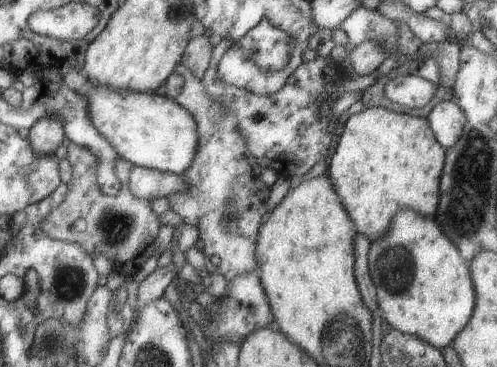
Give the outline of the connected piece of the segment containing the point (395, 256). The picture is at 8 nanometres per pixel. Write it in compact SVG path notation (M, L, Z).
M410 208L401 209L390 222L385 236L371 242L369 260L370 277L377 290L378 311L394 329L420 338L441 350L454 342L470 322L476 306L470 263L462 258L460 250L442 232L433 217L422 216Z

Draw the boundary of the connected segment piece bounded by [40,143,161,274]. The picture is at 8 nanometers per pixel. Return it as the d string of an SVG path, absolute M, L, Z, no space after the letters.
M70 143L68 161L72 166L72 179L68 184L68 193L64 202L51 210L44 222L40 224L42 232L54 239L80 244L92 257L102 254L113 267L134 266L134 270L124 270L124 274L136 274L136 270L156 252L156 238L161 227L161 220L156 216L151 203L136 198L128 189L132 168L135 166L125 159L116 162L116 175L122 185L122 190L116 195L106 195L96 184L98 158L90 154L88 148Z

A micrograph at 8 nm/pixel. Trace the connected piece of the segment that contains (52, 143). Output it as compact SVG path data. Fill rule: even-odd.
M50 114L40 118L32 126L27 140L32 144L32 150L36 156L48 156L48 154L55 154L65 136L62 122Z

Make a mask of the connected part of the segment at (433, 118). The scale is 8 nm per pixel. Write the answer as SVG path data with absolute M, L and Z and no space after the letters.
M443 100L436 104L428 114L427 120L434 132L434 137L444 149L458 143L467 124L462 108L450 100Z

